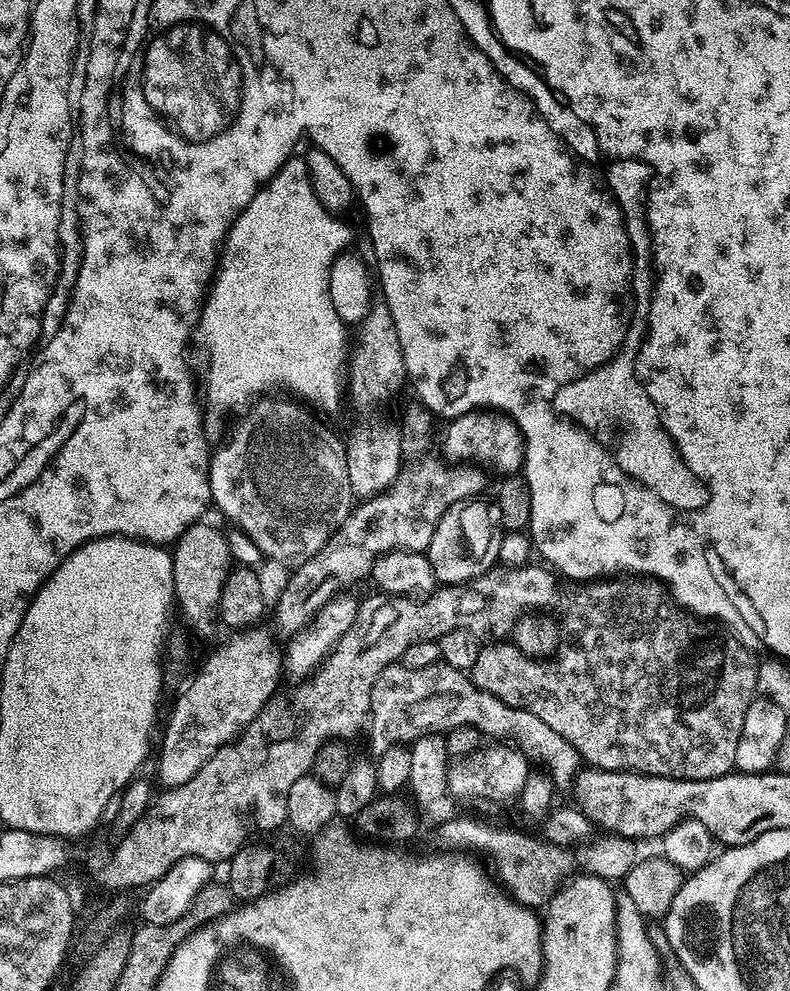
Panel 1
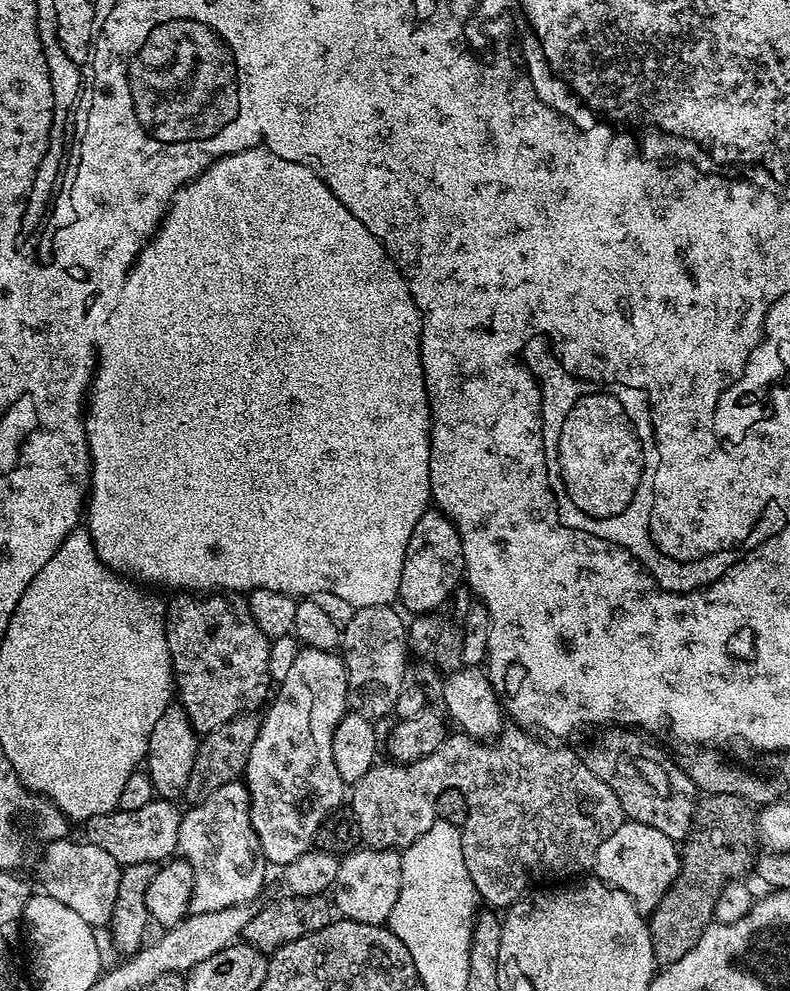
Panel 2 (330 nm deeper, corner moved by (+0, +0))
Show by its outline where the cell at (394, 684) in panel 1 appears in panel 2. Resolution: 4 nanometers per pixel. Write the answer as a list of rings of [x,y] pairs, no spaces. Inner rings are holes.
[[[505,727],[491,742],[452,734],[446,743],[459,750],[468,761],[468,779],[465,781],[468,787],[462,793],[468,807],[464,828],[462,824],[462,854],[477,897],[483,903],[485,900],[492,910],[511,908],[533,890],[548,886],[551,880],[568,880],[589,871],[602,842],[626,822],[622,806],[618,798],[614,798],[614,790],[610,790],[602,778],[594,778],[577,753],[575,756],[568,748],[551,748],[543,744],[548,742],[537,738],[531,731],[511,727]]]

